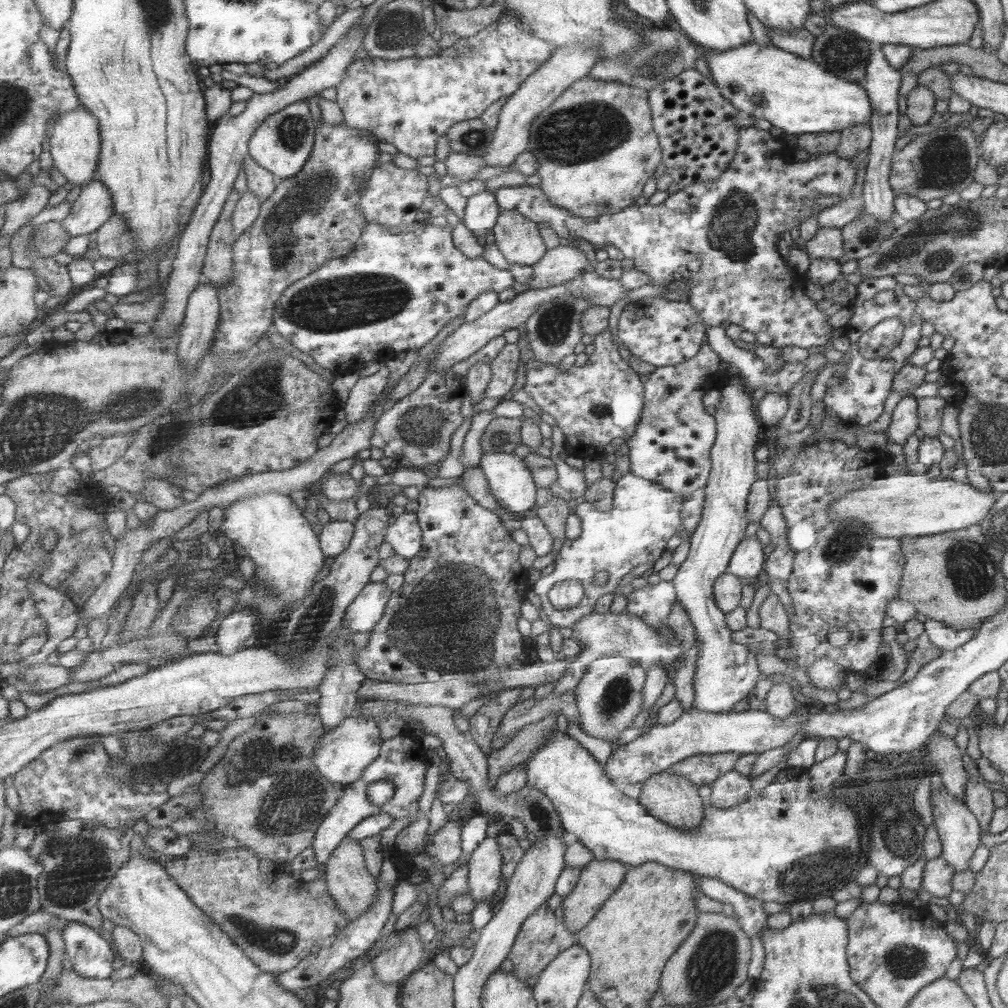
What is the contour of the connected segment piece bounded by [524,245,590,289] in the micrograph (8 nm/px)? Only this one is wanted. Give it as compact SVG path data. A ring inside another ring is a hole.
M559 246L535 266L535 280L524 288L546 289L573 282L590 265L590 260L581 249Z

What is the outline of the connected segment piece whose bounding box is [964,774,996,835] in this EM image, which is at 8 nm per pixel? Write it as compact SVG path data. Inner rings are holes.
M967 774L964 803L979 821L981 834L987 834L996 808L992 801L992 791L987 784L980 783L973 775Z

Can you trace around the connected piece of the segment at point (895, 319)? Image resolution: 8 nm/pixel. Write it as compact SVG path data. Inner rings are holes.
M892 316L878 322L863 337L863 355L867 359L884 358L902 341L905 328L903 325L900 316Z

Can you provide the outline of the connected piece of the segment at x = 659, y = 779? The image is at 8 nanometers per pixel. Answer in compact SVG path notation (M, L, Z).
M667 771L660 772L652 774L648 780L645 780L637 801L642 803L647 812L657 820L688 832L696 831L705 818L706 808L702 797L699 795L698 787L684 776L670 774Z

